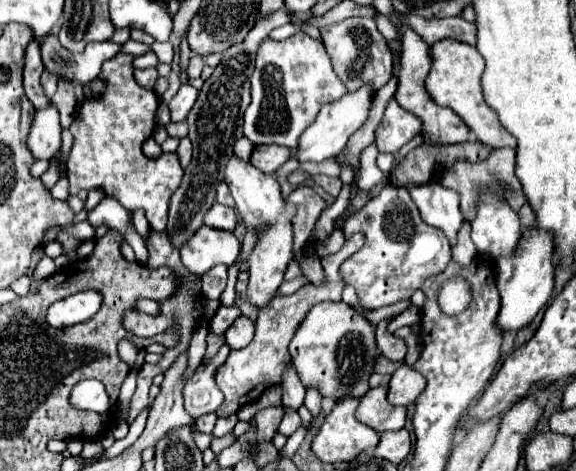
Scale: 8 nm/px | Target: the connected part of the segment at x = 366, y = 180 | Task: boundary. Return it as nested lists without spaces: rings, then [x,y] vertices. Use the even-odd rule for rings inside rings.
[[[375,143],[362,151],[362,159],[360,159],[360,165],[358,165],[358,175],[356,175],[356,183],[358,183],[360,189],[372,189],[374,185],[388,181],[386,173],[382,173],[376,165],[377,156],[378,150]]]

